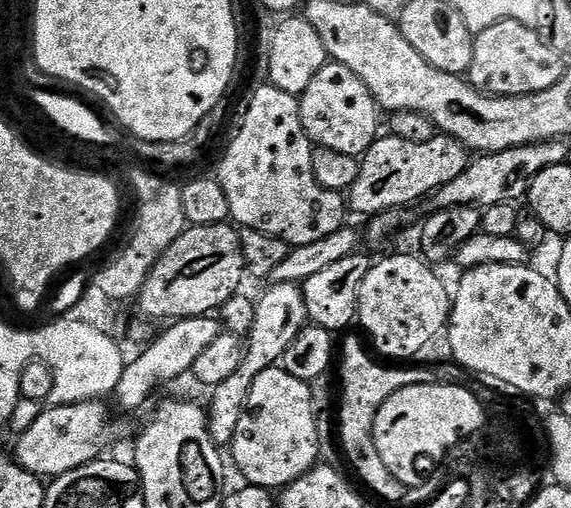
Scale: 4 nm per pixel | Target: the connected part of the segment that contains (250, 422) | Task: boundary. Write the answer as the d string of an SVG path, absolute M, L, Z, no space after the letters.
M277 364L256 376L231 443L233 462L248 485L261 486L264 490L273 492L278 488L290 486L292 482L299 480L308 470L318 465L320 458L317 457L321 454L321 434L317 431L317 414L313 411L312 388L314 387L308 381L296 379Z

